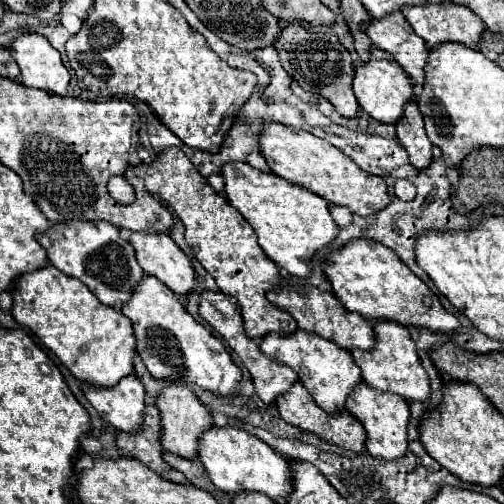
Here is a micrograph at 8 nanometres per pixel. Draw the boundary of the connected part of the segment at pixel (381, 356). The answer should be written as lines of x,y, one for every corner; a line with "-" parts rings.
374,321
374,335
376,335
376,345
368,351
364,349
350,349
352,359
362,371
362,379
366,385
378,389
378,391
390,391
396,393
404,399
414,399
414,401
424,401
430,395
430,383
426,377
426,371
422,369
416,353
416,345
404,325
398,325
394,321

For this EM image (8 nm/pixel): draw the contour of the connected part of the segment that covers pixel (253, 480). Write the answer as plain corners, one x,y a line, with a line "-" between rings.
212,425
204,429
204,433
198,439
198,459
204,465
210,481
230,495
240,491
258,491
274,501
284,501
288,489
292,489
290,463
284,457
280,457
270,445
242,431
240,427

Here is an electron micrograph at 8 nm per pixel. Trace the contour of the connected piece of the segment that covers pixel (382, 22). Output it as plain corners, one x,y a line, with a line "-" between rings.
394,11
386,17
372,19
366,27
366,35
378,49
394,57
394,61
406,71
412,83
422,85
428,47
410,29
410,23
402,17
402,13

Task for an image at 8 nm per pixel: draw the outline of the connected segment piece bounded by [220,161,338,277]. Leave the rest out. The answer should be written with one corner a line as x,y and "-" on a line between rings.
228,161
222,165
220,175
224,177
226,199
252,225
264,253
290,275
308,277
310,257
314,251
322,249
338,235
338,225
330,217
328,203
308,189
294,185
274,173
258,171
248,163

